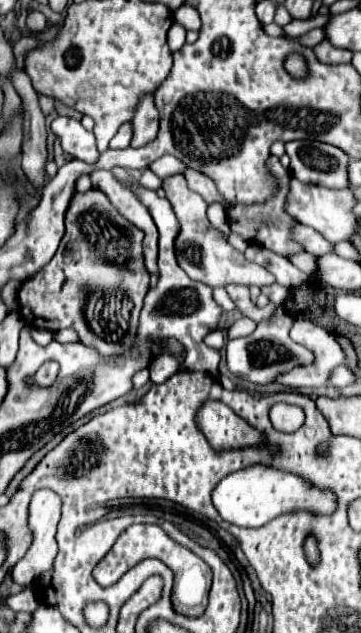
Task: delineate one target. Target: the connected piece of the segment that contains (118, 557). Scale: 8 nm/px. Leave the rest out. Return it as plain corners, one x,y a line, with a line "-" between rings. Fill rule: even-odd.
132,525
128,527
116,541
116,545
106,553
106,557
96,565
94,569
94,579
102,587
115,584
130,567
134,567
140,559
146,557
156,557
164,561
172,571
174,571
174,589
172,589
172,599
176,605
176,611
182,615
196,617
204,613
208,605
208,585
210,581
210,569
208,565
196,557
192,551
184,549
182,545
176,545
172,539
166,537
166,533
158,525

